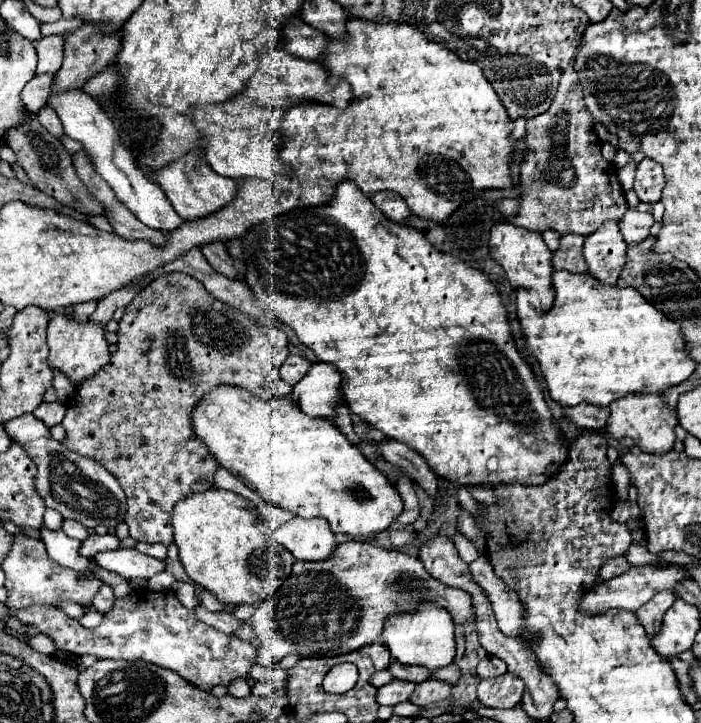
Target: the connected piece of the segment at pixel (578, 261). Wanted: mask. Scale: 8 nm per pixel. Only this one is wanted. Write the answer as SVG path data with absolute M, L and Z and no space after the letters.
M562 235L560 247L552 253L552 267L566 269L572 273L586 273L586 261L582 257L582 235Z

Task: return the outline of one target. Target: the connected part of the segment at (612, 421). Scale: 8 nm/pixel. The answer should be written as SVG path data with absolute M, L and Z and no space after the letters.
M628 395L626 399L618 399L618 403L610 405L610 417L606 423L606 435L612 439L630 437L634 443L646 453L666 453L672 449L676 435L674 425L678 423L676 413L666 407L660 395Z

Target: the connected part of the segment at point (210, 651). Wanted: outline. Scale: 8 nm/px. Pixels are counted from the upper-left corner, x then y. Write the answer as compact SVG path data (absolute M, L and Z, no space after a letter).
M136 589L124 599L116 599L114 607L104 613L104 619L96 629L82 627L58 607L30 607L10 613L22 623L34 625L42 633L50 635L58 649L74 655L92 653L98 659L142 659L176 671L182 679L204 691L214 685L228 685L234 679L244 679L256 661L256 649L252 643L196 621L194 613L186 609L172 591L156 593Z

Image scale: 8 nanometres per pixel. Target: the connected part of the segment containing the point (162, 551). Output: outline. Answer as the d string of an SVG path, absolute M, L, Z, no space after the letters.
M136 543L136 549L144 555L152 555L156 559L166 559L166 545L162 545L162 543Z

